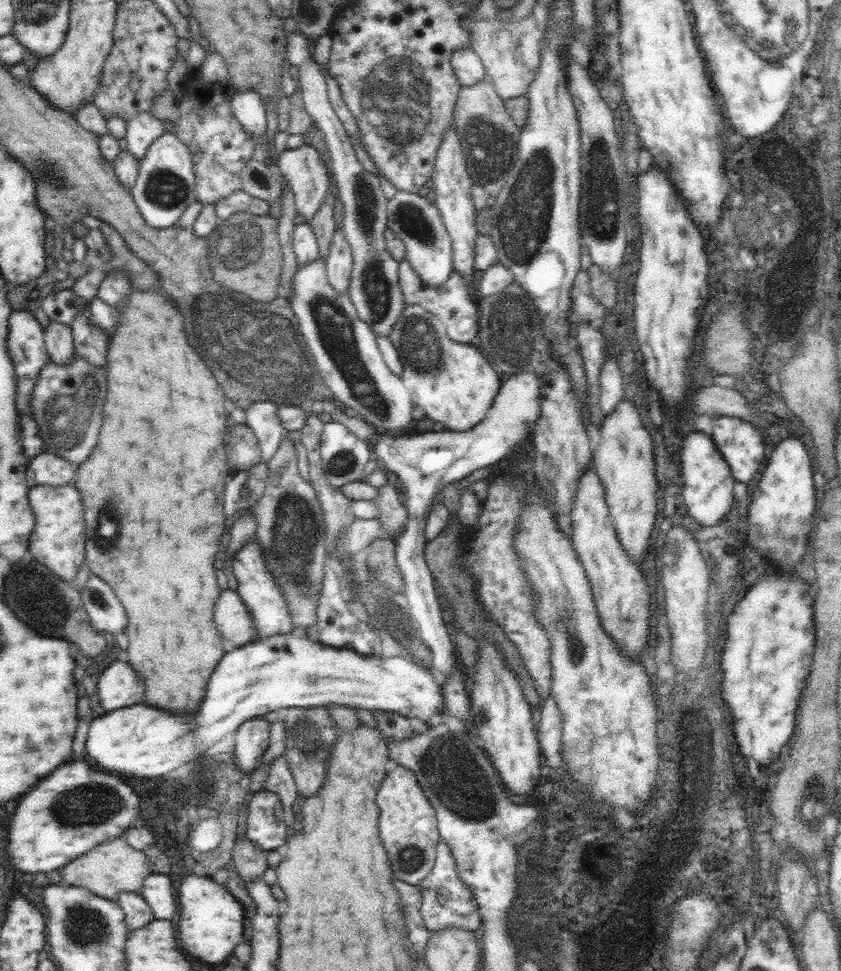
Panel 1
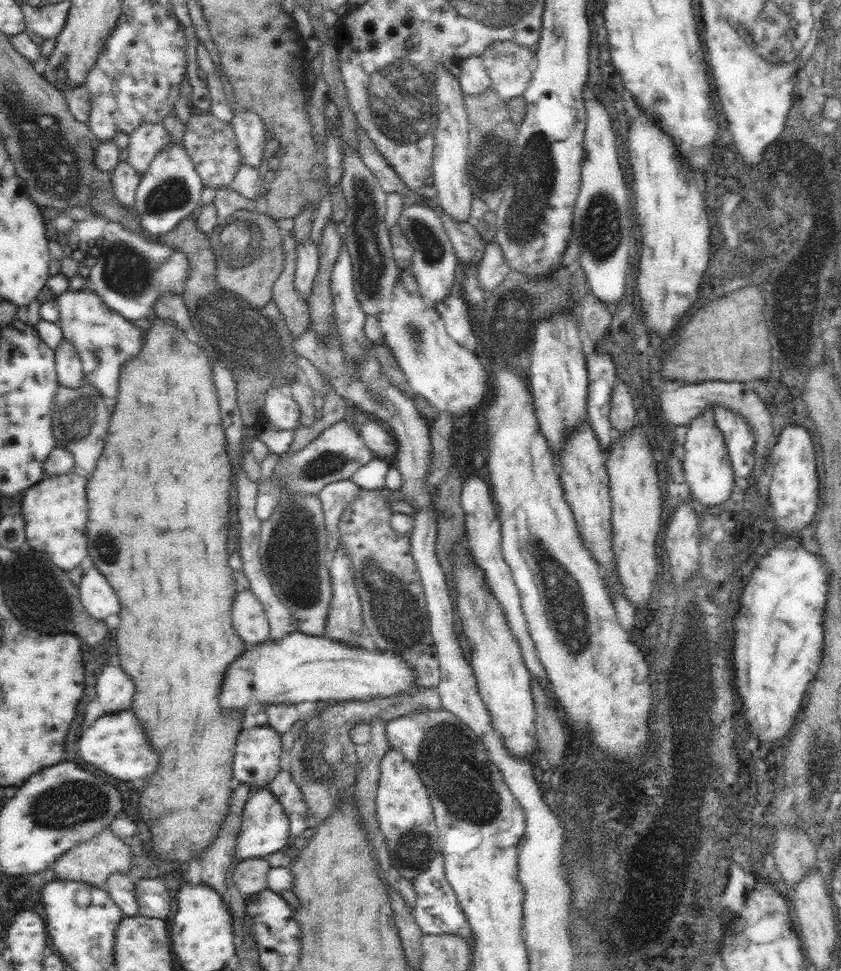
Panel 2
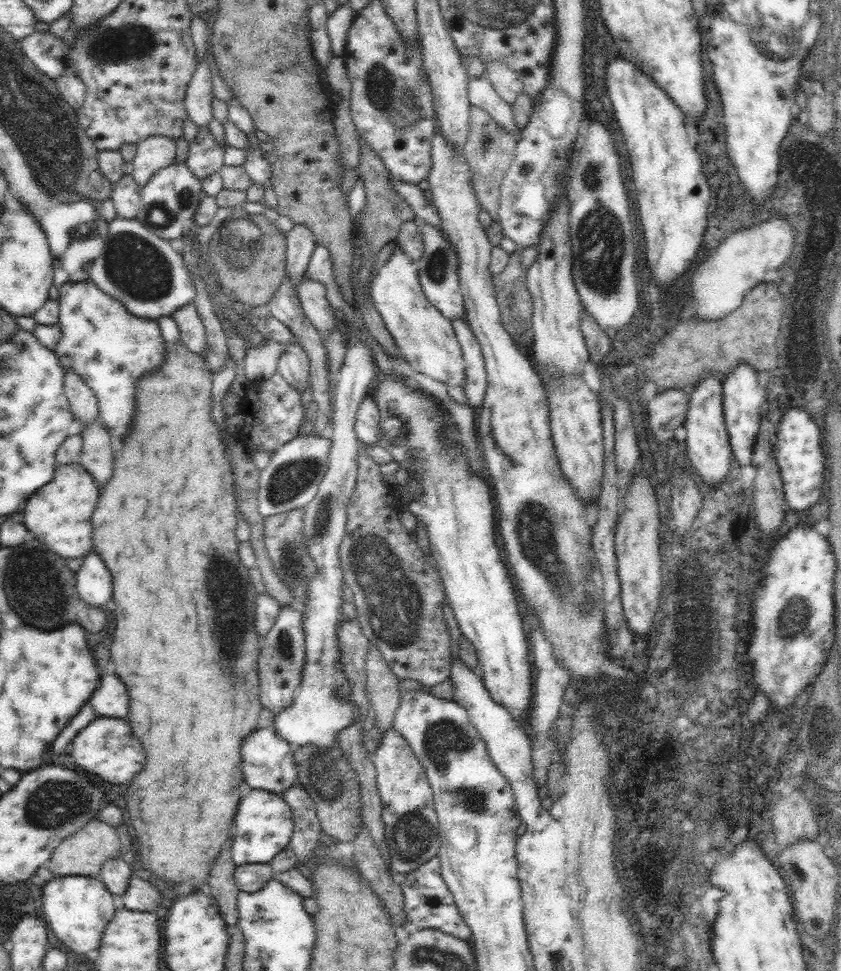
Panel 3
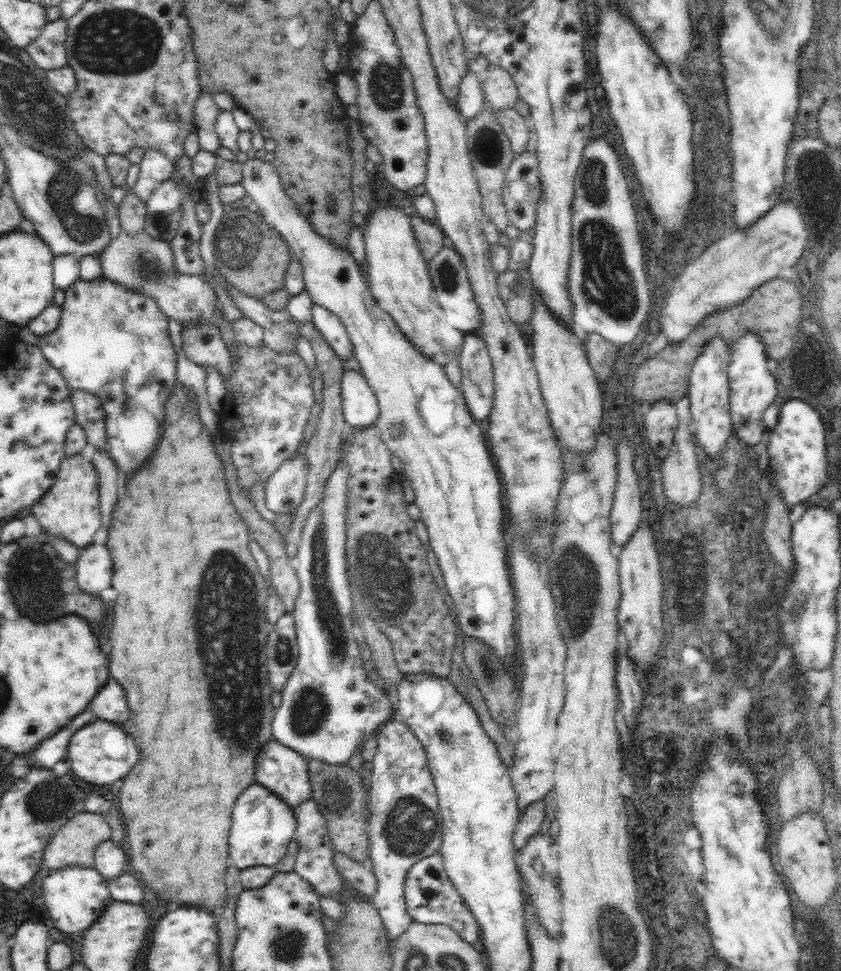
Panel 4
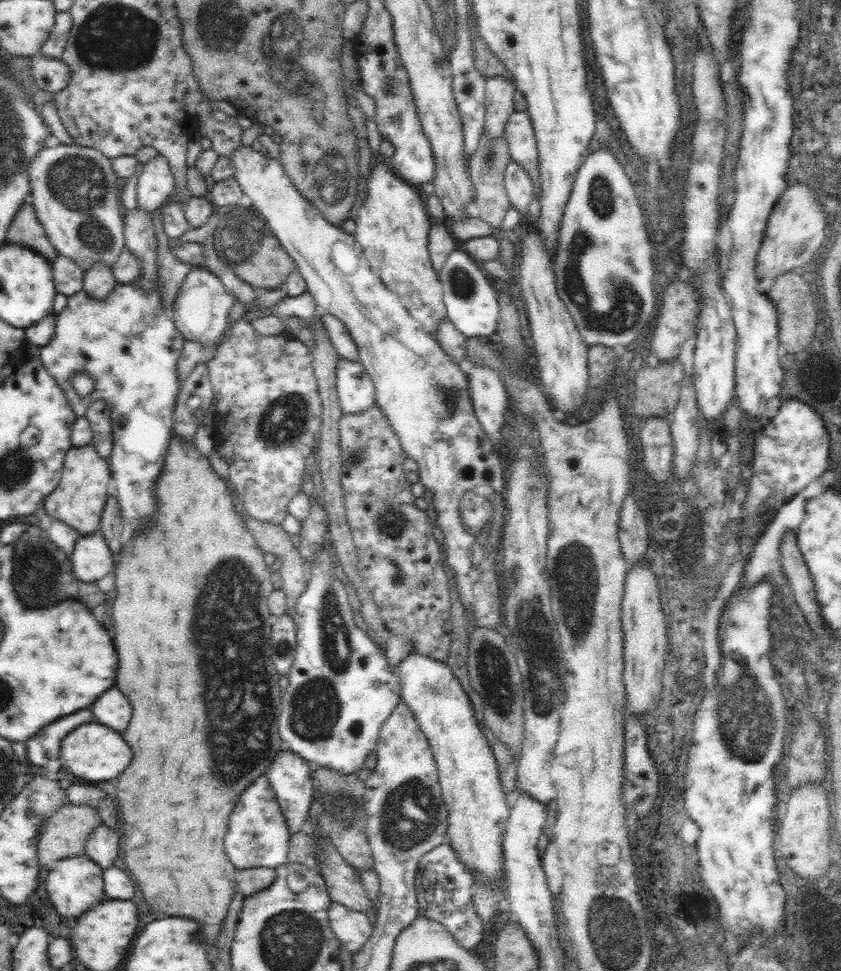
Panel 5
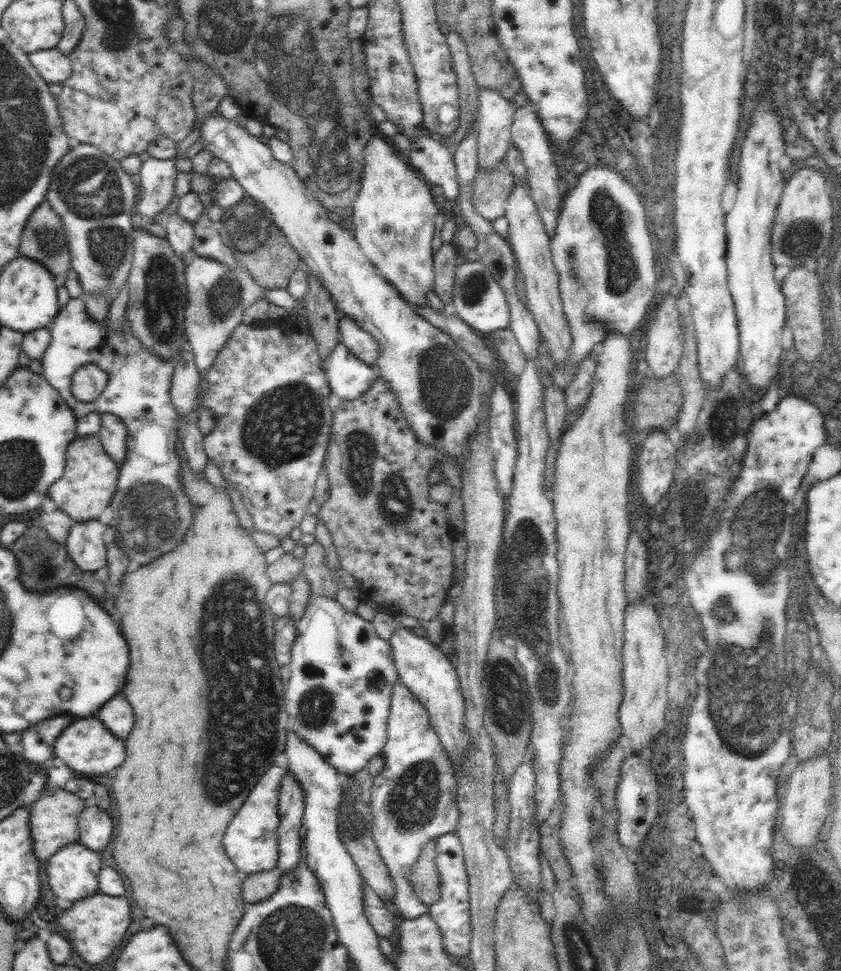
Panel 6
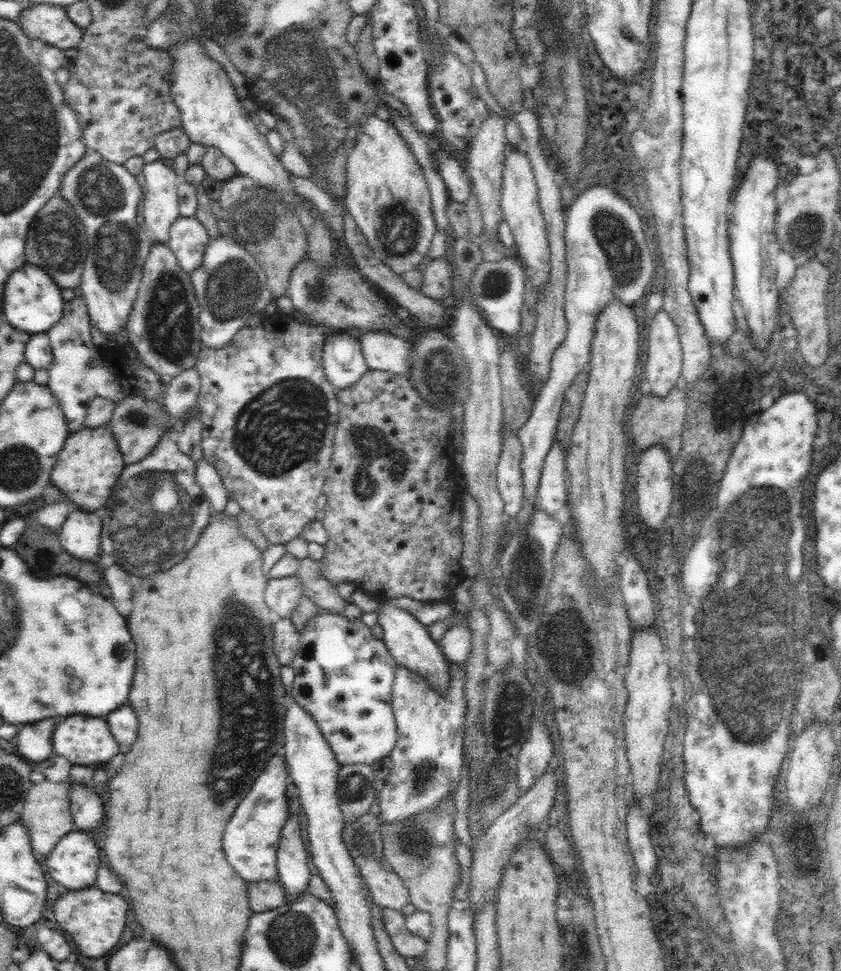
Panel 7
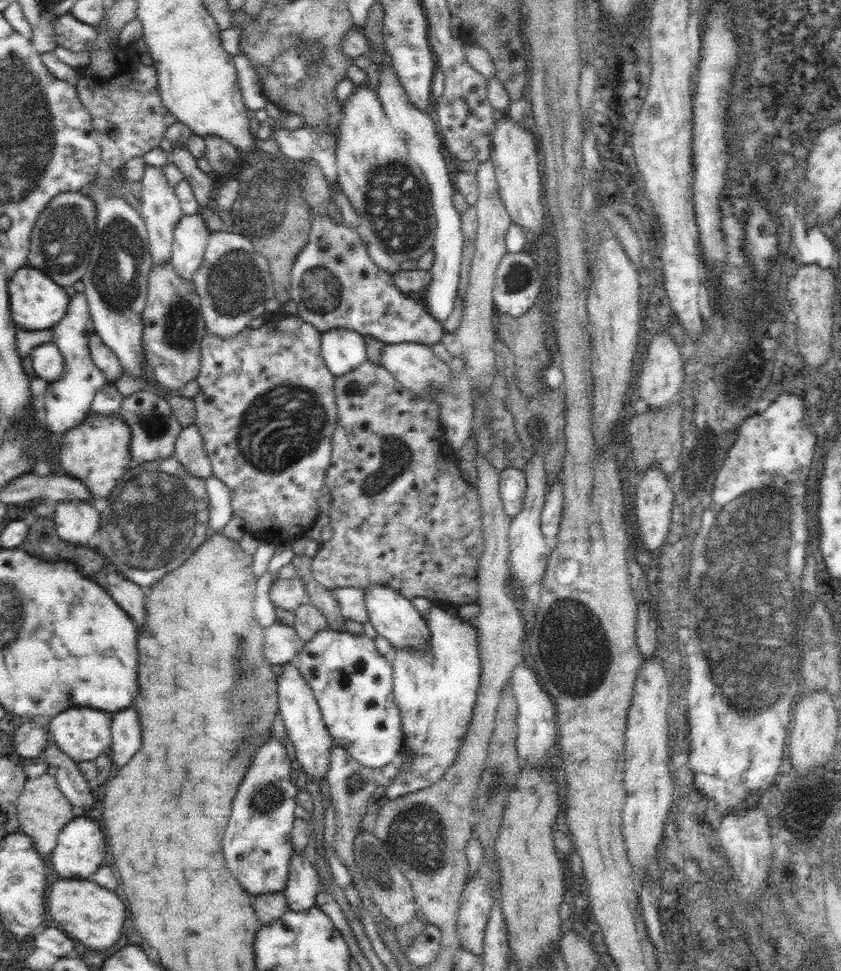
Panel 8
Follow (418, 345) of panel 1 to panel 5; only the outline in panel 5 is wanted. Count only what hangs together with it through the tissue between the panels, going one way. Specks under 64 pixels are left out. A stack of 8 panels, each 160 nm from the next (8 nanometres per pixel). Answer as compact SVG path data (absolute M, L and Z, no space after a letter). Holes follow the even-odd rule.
M376 156L375 159L366 179L366 200L353 209L355 239L360 243L372 272L396 294L409 315L420 322L424 332L436 336L439 324L447 318L447 308L443 303L439 274L435 272L429 257L428 233L431 224L427 206L390 165Z

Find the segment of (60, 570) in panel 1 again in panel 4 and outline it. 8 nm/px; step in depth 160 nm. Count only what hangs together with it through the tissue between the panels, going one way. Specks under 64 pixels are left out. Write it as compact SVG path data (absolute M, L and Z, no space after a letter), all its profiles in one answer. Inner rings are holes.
M88 452L65 456L61 460L54 484L44 493L40 502L31 506L29 513L49 535L63 536L74 546L82 549L93 542L101 527L98 479Z

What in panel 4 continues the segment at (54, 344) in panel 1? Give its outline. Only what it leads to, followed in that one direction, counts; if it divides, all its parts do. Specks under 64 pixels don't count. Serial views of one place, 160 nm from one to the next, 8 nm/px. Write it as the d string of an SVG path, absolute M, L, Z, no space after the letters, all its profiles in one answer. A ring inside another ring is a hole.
M83 390L72 391L71 396L75 412L75 422L85 430L88 450L104 450L107 436L105 431L106 415L103 404L100 403L96 396L88 394L88 392Z

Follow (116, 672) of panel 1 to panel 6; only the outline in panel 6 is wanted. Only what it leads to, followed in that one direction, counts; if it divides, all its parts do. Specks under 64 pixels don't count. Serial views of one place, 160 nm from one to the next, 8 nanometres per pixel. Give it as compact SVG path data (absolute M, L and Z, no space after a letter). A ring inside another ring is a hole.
M118 694L112 700L108 700L108 704L104 704L98 714L100 714L100 720L114 736L122 740L128 738L134 724L134 716L132 716L132 706L124 698L124 694Z

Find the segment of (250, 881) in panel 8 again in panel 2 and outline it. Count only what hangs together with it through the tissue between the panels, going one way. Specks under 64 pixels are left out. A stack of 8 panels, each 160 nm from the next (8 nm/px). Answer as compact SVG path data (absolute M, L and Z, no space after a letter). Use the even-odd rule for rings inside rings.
M268 789L251 790L244 807L235 855L240 861L247 858L267 858L273 852L284 849L290 843L289 818L281 802Z

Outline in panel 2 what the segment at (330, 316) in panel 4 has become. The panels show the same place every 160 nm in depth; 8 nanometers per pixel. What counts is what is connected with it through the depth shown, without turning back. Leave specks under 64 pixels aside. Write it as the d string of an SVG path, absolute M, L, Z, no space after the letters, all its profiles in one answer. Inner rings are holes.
M311 238L297 244L297 264L295 267L295 287L308 303L313 282L319 269L319 250Z

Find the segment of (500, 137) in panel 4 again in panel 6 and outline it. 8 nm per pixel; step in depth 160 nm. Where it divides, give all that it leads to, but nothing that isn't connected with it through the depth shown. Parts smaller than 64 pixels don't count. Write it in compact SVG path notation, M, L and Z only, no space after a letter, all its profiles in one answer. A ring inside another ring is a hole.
M505 159L492 170L480 169L475 176L472 204L487 220L494 221L505 216L506 200L512 195L515 178Z

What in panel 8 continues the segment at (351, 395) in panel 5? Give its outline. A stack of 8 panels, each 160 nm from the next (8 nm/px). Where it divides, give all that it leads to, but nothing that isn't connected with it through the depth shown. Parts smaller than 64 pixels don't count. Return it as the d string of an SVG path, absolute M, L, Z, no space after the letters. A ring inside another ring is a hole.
M347 328L322 333L321 353L328 370L336 377L356 370L367 360L365 337Z

